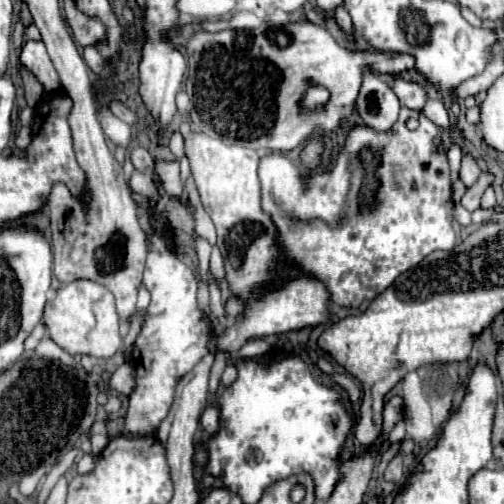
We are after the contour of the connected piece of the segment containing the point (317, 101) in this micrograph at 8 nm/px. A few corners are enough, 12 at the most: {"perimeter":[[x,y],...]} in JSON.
{"perimeter":[[309,87],[303,105],[317,109],[327,99],[325,87]]}

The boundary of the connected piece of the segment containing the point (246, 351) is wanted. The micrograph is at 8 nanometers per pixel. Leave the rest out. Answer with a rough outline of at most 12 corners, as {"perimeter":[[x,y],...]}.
{"perimeter":[[249,339],[237,351],[247,357],[263,355],[269,345],[263,339]]}

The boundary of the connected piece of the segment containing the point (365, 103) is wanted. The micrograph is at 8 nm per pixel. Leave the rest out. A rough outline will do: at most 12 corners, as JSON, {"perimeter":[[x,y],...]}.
{"perimeter":[[367,75],[355,101],[365,125],[385,131],[399,117],[399,99]]}

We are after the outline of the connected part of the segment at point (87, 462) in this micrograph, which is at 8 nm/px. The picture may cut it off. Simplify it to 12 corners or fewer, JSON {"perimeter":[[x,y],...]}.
{"perimeter":[[81,455],[77,473],[91,473],[95,469],[97,455]]}

